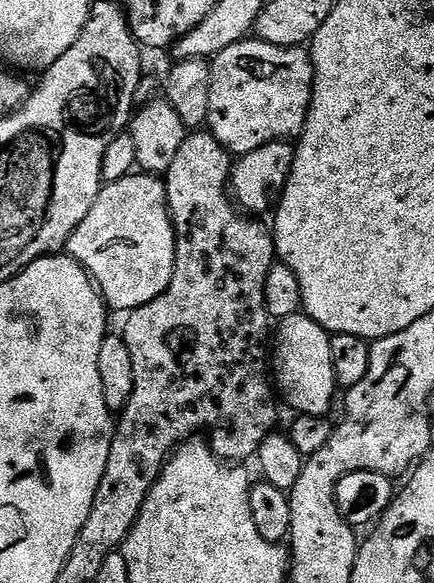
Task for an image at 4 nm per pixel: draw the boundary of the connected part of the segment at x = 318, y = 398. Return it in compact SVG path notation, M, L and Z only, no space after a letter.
M299 311L293 313L291 317L283 317L276 325L276 345L278 341L278 350L275 348L272 353L272 377L276 382L277 392L281 400L291 405L295 414L316 415L325 417L331 411L330 404L334 401L334 393L338 389L336 375L332 371L332 347L330 346L331 334L320 327L312 318L306 316L305 312Z

